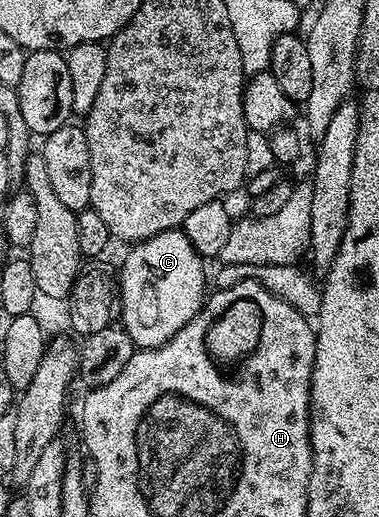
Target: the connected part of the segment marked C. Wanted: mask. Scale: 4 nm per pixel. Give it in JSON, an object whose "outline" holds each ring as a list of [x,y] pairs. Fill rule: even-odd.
{"outline":[[[182,228],[161,231],[161,235],[153,235],[144,241],[136,241],[123,257],[123,266],[117,272],[119,286],[119,307],[121,310],[121,324],[135,344],[136,350],[156,349],[175,335],[191,319],[201,311],[203,302],[209,293],[209,273],[203,270],[204,258],[189,243]]]}

